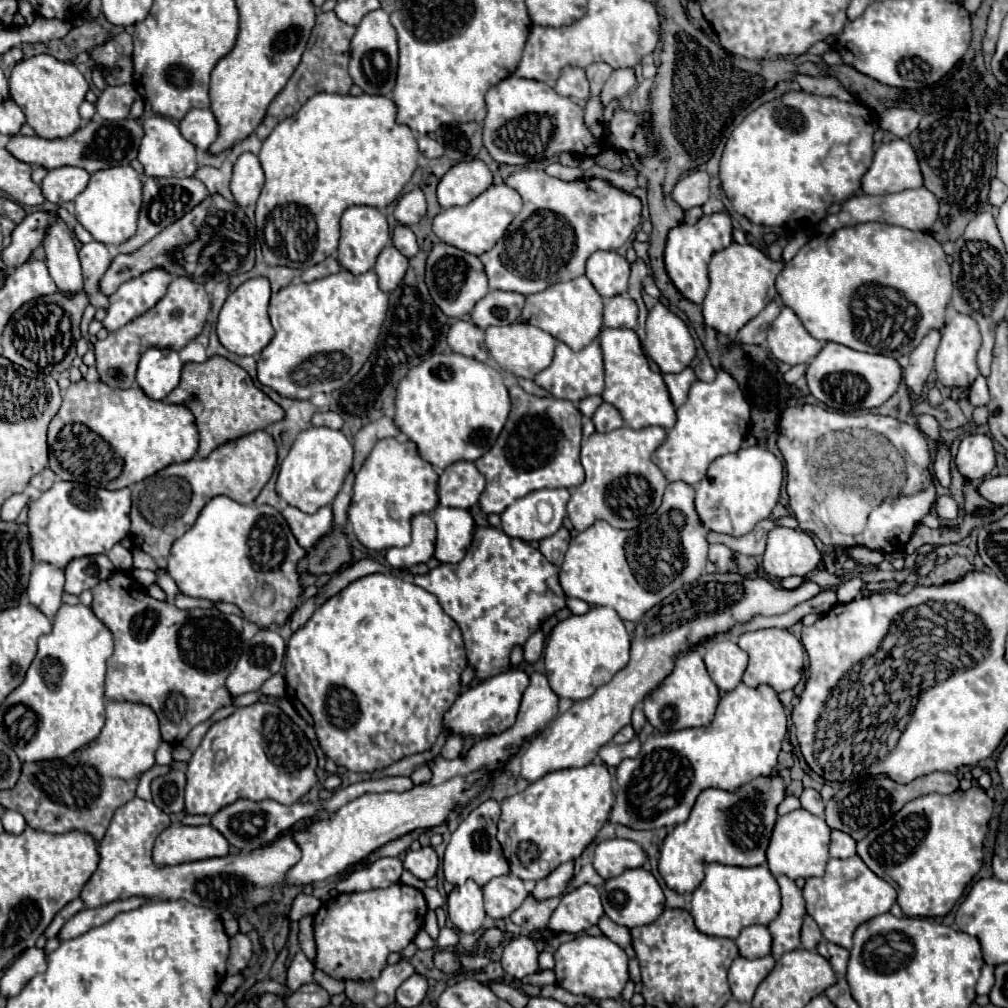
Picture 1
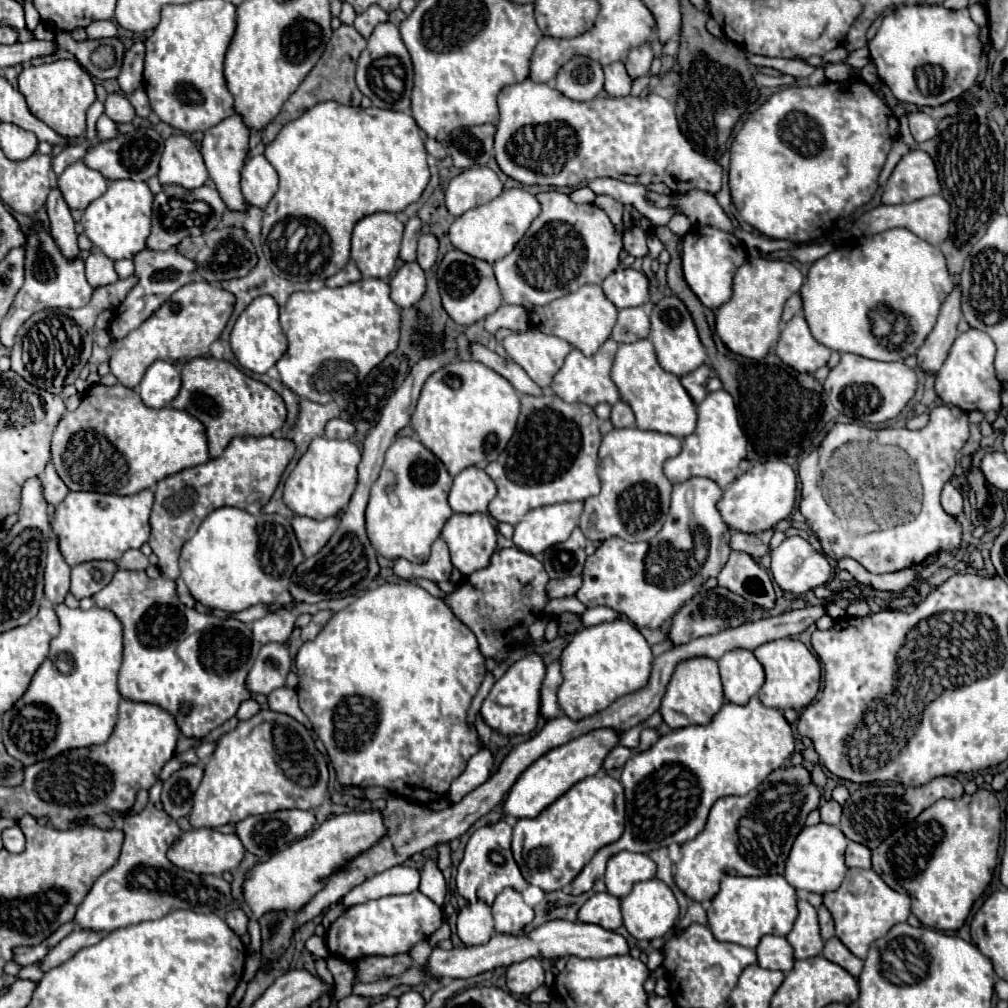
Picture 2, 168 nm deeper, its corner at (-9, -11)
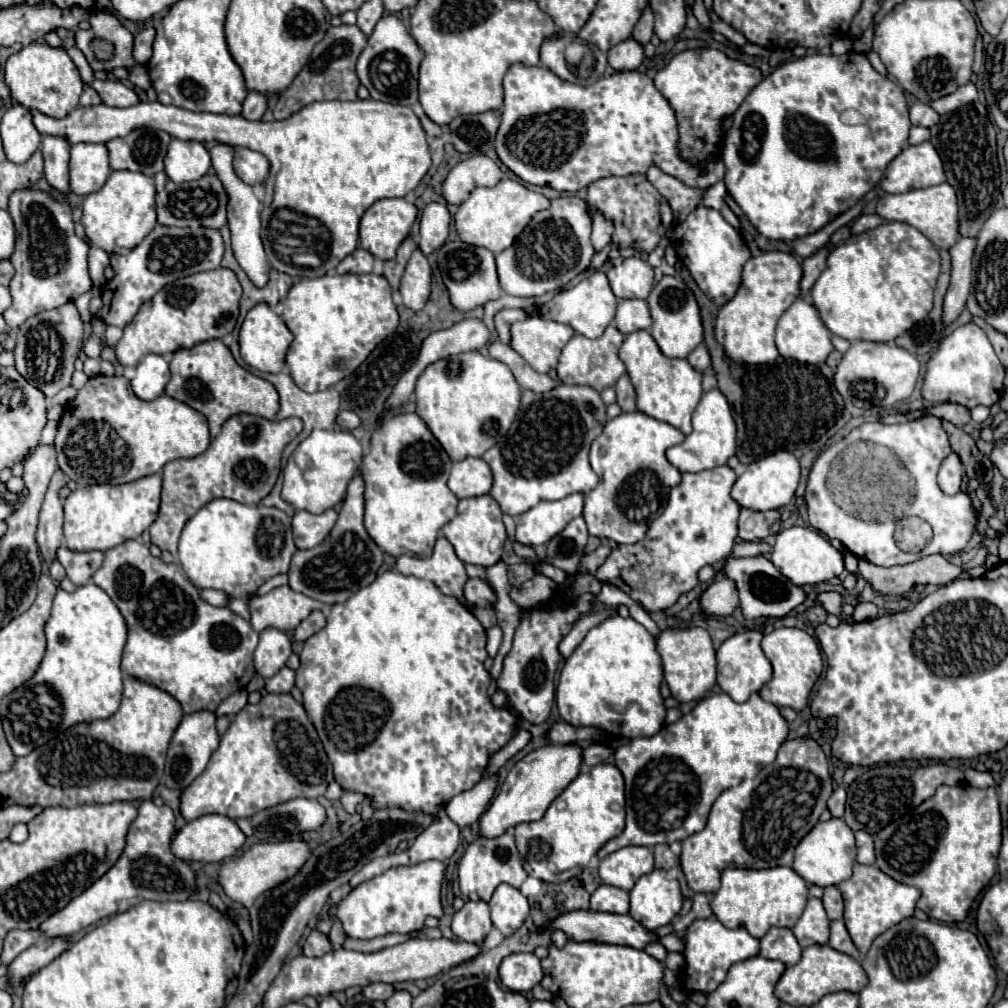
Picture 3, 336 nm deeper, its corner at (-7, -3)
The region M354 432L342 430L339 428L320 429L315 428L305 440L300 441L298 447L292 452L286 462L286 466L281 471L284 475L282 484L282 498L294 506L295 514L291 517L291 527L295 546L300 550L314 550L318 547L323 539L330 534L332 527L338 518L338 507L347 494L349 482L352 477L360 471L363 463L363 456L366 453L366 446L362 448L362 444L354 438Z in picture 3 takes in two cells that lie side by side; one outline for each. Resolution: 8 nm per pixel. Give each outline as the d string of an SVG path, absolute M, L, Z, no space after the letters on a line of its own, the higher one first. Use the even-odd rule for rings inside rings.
M315 428L305 440L300 441L281 471L284 475L282 498L294 506L295 511L322 514L338 508L347 494L349 482L360 471L366 446L354 438L354 432L339 428Z
M338 508L329 509L322 514L295 511L291 517L291 527L295 546L300 550L314 550L330 534L338 518Z

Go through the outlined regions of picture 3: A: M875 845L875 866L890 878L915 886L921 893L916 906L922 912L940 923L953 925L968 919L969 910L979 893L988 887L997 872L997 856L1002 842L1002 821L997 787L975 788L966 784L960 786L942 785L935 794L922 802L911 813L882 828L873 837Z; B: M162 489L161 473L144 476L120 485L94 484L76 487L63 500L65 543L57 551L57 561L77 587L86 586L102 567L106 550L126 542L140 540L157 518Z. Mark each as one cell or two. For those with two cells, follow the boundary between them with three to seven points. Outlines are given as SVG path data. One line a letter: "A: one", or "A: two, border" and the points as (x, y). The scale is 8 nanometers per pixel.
A: one
B: two, border (64, 546), (73, 551), (95, 549), (104, 552)

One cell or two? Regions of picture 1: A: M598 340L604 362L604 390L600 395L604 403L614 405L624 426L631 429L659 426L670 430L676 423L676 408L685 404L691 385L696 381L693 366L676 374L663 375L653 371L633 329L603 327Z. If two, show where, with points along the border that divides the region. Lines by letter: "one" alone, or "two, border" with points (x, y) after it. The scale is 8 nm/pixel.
A: two, border (663, 375), (662, 379), (669, 398), (676, 407)

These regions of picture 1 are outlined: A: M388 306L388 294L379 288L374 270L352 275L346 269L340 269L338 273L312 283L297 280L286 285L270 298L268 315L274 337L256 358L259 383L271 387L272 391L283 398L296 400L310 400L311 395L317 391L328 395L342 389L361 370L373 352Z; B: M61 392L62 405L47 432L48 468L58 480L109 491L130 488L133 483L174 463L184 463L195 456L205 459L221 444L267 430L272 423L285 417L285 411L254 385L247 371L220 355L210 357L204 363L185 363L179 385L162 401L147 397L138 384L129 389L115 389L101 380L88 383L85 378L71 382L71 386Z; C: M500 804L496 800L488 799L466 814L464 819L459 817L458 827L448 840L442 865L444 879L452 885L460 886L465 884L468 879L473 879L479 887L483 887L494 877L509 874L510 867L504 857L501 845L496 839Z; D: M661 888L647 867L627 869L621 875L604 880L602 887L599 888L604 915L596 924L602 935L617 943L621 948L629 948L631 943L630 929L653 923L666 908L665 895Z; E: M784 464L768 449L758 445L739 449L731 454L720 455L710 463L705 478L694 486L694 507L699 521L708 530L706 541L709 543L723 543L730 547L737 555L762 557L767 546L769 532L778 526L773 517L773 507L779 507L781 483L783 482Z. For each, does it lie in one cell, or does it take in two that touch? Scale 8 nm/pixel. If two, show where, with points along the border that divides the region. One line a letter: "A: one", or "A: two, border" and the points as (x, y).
A: one
B: two, border (164, 400), (169, 403), (182, 404), (194, 417), (198, 434), (197, 455)
C: one
D: two, border (604, 914), (617, 923), (629, 929)
E: two, border (772, 517), (763, 518), (749, 532), (738, 537), (714, 531), (708, 532)

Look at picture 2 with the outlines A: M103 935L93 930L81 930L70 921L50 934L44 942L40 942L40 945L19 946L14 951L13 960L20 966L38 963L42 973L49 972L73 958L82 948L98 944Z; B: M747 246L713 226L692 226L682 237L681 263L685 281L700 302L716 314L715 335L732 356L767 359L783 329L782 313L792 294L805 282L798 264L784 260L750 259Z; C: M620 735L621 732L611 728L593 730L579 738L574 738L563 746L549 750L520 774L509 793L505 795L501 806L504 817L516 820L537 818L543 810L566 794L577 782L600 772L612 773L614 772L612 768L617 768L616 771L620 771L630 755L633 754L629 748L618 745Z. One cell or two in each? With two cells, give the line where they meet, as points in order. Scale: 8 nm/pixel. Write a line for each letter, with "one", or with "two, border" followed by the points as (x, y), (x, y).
A: two, border (75, 927), (56, 944), (38, 963)
B: two, border (749, 258), (733, 275), (731, 296), (715, 311)
C: two, border (617, 745), (603, 758), (601, 764), (602, 771)

